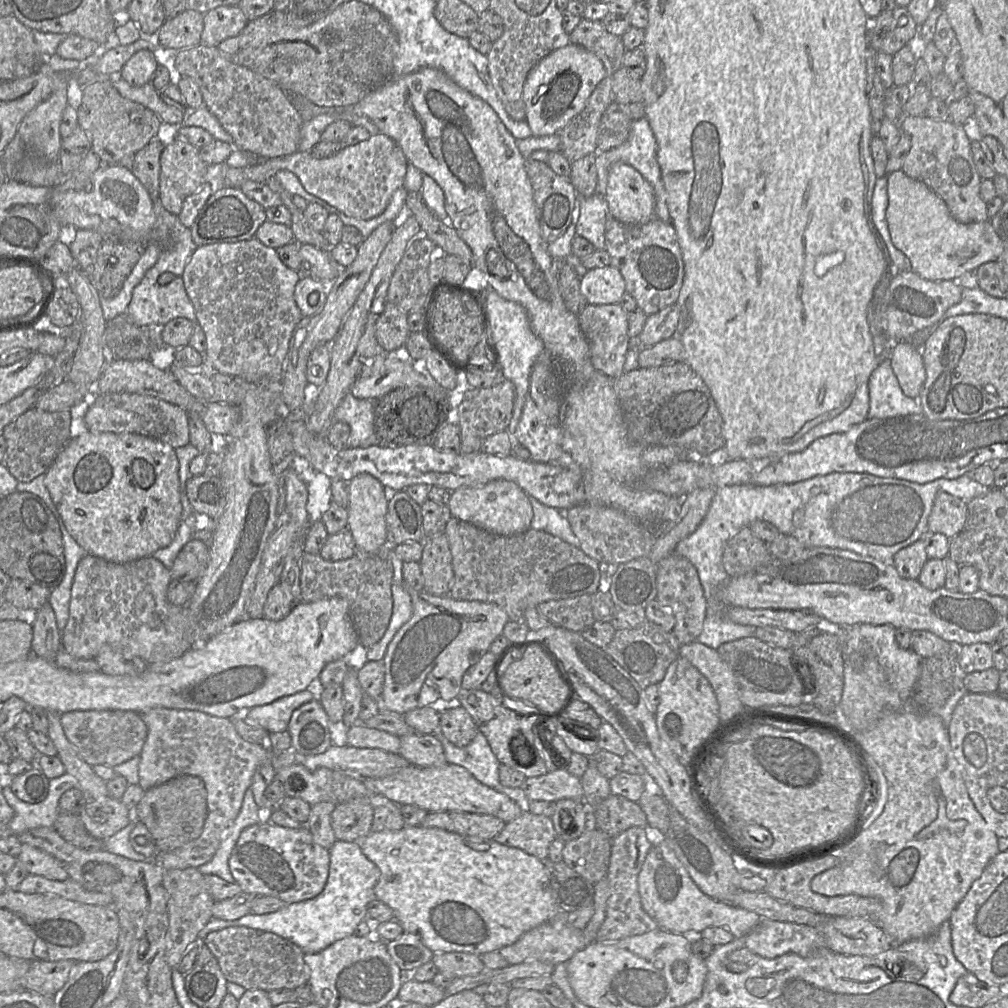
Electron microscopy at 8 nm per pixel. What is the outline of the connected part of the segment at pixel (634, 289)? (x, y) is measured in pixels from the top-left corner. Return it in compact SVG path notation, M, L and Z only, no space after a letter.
M610 214L605 226L605 242L605 250L611 257L611 266L620 271L625 280L626 292L636 300L637 307L647 316L676 303L683 284L685 269L677 234L671 223L655 217L642 224L626 224Z

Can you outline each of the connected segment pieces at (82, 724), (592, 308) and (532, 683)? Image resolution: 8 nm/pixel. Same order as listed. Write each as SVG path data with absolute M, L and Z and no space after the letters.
M78 710L60 715L63 731L89 765L114 767L140 755L148 736L140 713L125 710Z
M588 304L577 317L580 328L589 344L592 365L612 379L621 376L630 348L627 312L619 304Z
M537 646L526 647L522 656L511 663L503 672L498 672L496 678L502 693L529 702L534 707L547 712L560 708L567 696L567 686L549 658Z

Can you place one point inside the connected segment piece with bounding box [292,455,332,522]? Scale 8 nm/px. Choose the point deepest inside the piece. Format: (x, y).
(318, 485)

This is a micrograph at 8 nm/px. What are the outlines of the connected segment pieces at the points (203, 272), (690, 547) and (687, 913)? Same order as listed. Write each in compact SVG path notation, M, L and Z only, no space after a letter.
M253 237L249 240L242 240L235 243L214 243L197 247L185 266L182 278L186 293L194 307L197 323L202 328L206 337L207 346L204 357L211 363L214 370L239 381L260 386L281 382L290 338L295 327L303 318L294 300L295 286L301 279L298 271L285 266L280 260L276 249L265 246L256 237Z
M854 472L815 476L793 484L742 484L717 489L701 524L691 535L681 540L674 551L696 568L708 601L706 619L697 642L717 650L726 642L755 637L757 627L736 624L726 619L724 612L727 606L717 598L717 590L729 579L722 561L725 547L738 532L753 522L768 522L807 547L848 550L892 563L899 550L930 533L928 519L939 493L948 493L968 502L987 494L989 490L989 487L972 480L968 474L956 479L938 479L919 484Z
M664 840L651 846L638 875L638 890L644 911L658 924L659 929L686 937L696 937L708 927L721 927L735 938L741 938L761 920L755 912L704 894Z

